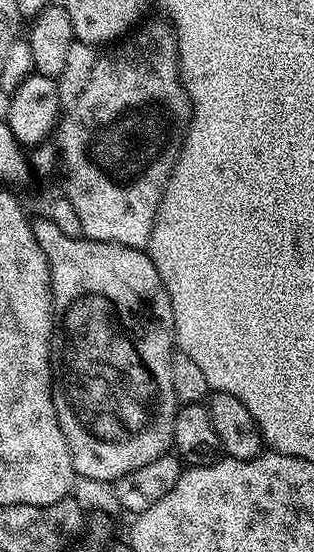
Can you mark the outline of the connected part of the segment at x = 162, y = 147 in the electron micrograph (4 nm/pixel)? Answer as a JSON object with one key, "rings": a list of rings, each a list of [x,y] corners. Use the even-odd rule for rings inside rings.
{"rings":[[[145,20],[140,23],[124,40],[118,41],[112,47],[110,54],[105,54],[96,59],[87,76],[87,84],[83,84],[83,92],[73,102],[68,103],[67,109],[62,113],[55,131],[55,154],[59,159],[59,170],[61,166],[61,178],[65,181],[63,196],[71,200],[71,205],[79,215],[83,223],[83,235],[93,242],[110,242],[127,248],[145,250],[151,240],[151,232],[155,224],[155,216],[159,204],[163,200],[163,192],[167,188],[167,180],[177,163],[177,157],[181,155],[181,145],[185,143],[185,133],[189,127],[189,117],[193,115],[193,109],[189,103],[189,97],[185,86],[181,82],[181,69],[177,59],[177,33],[173,31],[168,21],[149,22]]]}

